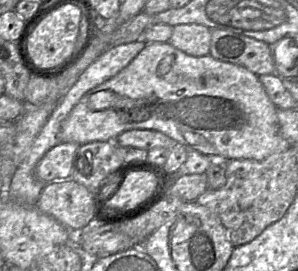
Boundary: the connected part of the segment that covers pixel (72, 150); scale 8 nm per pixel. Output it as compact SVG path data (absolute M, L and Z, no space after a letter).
M60 142L38 162L35 167L35 175L44 183L70 178L79 147L77 143Z

